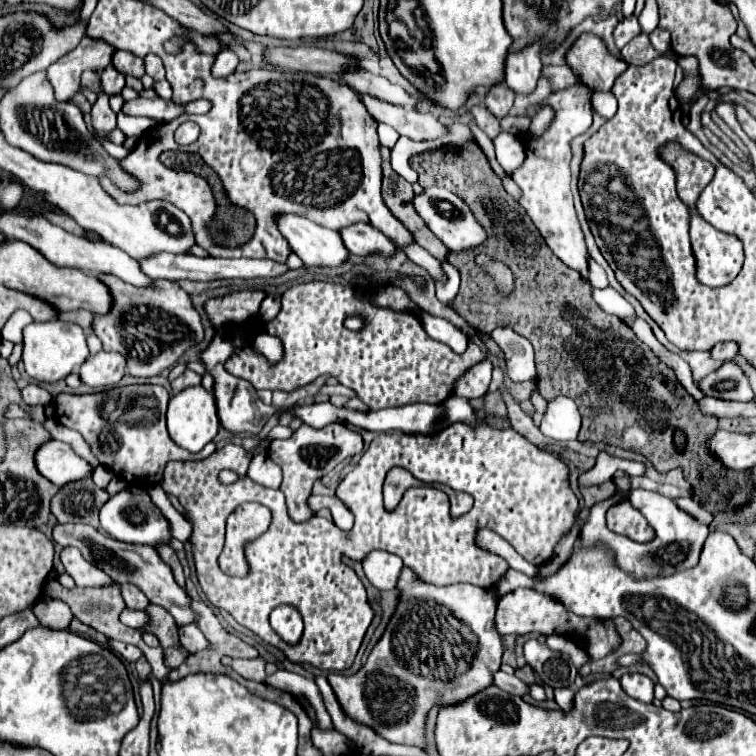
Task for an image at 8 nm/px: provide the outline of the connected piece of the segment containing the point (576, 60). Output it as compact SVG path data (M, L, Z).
M582 33L574 45L570 45L564 59L590 91L610 91L614 79L628 69L628 63L612 55L604 41L592 33Z

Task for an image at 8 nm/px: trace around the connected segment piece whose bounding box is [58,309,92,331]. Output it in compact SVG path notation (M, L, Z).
M80 309L80 311L72 311L72 313L60 313L58 315L62 321L72 321L72 323L78 323L82 329L90 331L90 325L92 325L92 315L88 315L88 311Z

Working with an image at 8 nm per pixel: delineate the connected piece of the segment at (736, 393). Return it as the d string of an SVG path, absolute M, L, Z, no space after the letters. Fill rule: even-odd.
M724 363L702 381L698 381L700 391L706 397L726 399L726 401L752 401L754 393L748 385L748 379L742 375L738 365Z

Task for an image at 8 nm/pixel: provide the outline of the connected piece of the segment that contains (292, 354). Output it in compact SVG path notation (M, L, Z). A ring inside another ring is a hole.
M308 281L290 287L282 297L282 311L272 321L264 323L256 317L246 325L226 325L224 335L234 345L234 353L224 363L224 369L234 377L250 381L254 389L290 393L306 387L320 375L330 375L354 389L368 409L410 403L442 405L454 393L454 385L462 374L488 357L474 341L458 355L448 345L430 339L416 315L376 307L372 301L360 299L354 287L330 281ZM352 313L366 317L368 325L364 331L348 331L344 327L344 319ZM254 329L282 341L284 355L276 365L268 365L266 357L254 347L250 337Z

